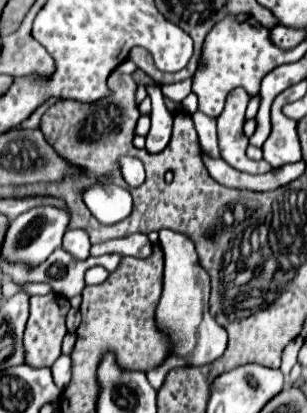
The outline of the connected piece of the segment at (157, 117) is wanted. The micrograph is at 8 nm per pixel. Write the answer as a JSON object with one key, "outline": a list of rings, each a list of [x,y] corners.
{"outline":[[[153,84],[147,86],[147,94],[151,98],[153,104],[153,112],[151,112],[151,130],[145,136],[145,150],[149,154],[157,154],[161,152],[171,138],[171,126],[173,126],[173,116],[169,114],[163,96],[161,96],[161,86]]]}

